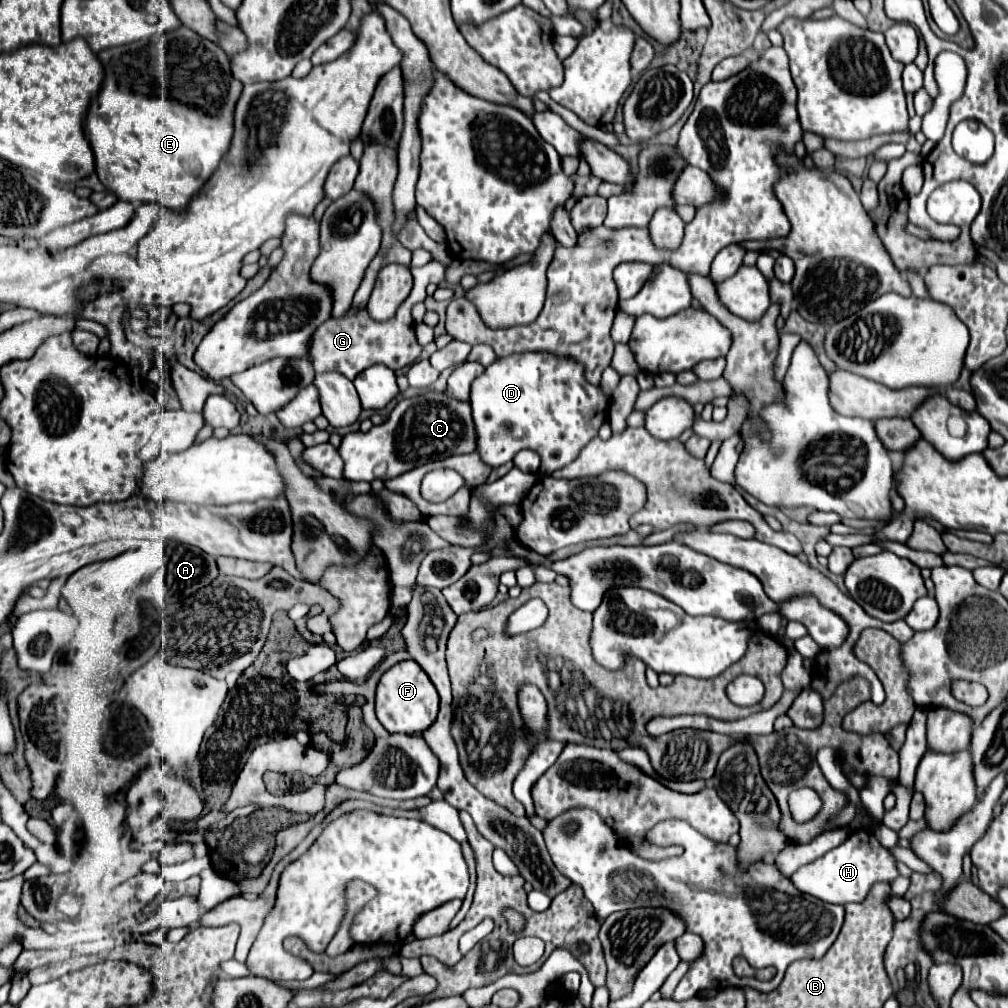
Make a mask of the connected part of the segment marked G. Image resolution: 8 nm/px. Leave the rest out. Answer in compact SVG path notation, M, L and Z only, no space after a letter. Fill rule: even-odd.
M433 258L431 262L427 262L421 268L411 268L413 274L413 290L407 296L407 300L399 306L397 314L385 322L375 322L369 318L367 310L363 310L363 314L359 314L359 318L351 318L351 310L335 320L329 318L317 332L315 338L311 340L311 356L315 364L323 364L323 370L331 368L333 370L339 366L339 372L345 374L349 380L353 380L359 372L363 372L365 368L373 366L373 364L385 364L391 370L399 370L403 366L413 364L423 346L417 342L415 338L415 326L413 326L413 318L411 318L411 308L417 302L425 300L425 288L429 282L445 282L445 272L447 272L447 264L439 262L437 258Z

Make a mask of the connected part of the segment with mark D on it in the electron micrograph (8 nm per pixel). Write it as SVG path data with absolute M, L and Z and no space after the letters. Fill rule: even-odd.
M551 354L497 358L473 380L471 408L477 454L487 466L497 468L511 462L519 450L531 448L541 456L541 474L547 476L571 464L609 416L609 400L601 388L585 382L583 366L565 358L551 358Z

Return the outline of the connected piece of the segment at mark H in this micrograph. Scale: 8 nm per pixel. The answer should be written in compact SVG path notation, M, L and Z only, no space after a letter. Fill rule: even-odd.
M859 828L859 830L853 830L841 846L829 850L823 858L801 866L791 876L791 882L805 894L811 894L829 904L845 906L849 902L863 902L867 894L871 892L873 884L877 882L891 884L897 876L899 876L899 868L897 868L897 858L893 856L893 852L881 846L881 842L877 840L873 832Z

